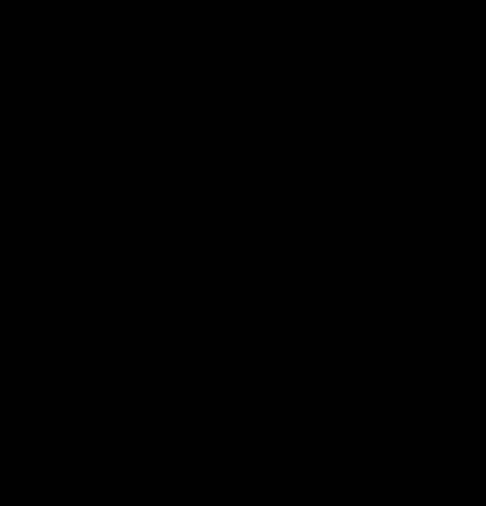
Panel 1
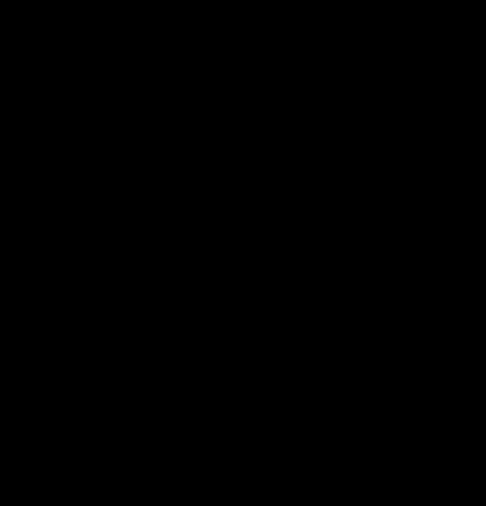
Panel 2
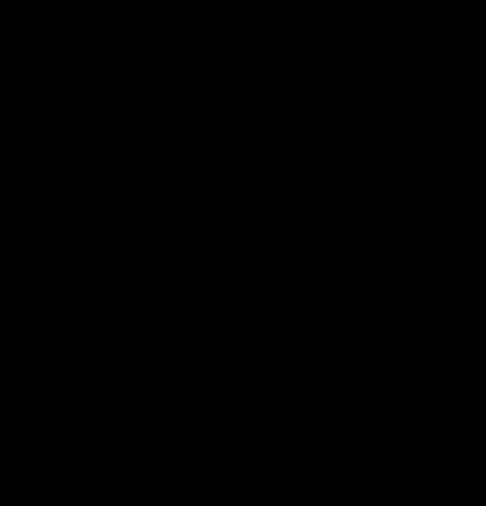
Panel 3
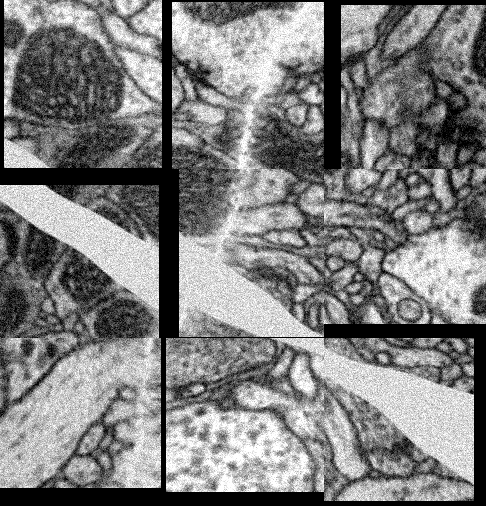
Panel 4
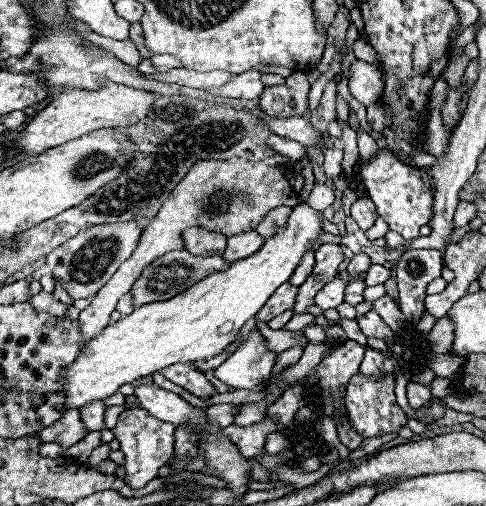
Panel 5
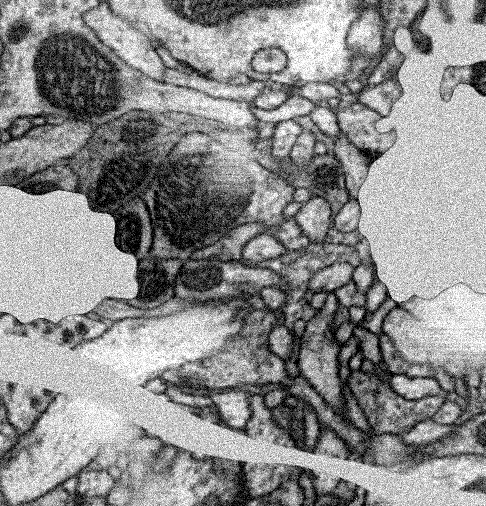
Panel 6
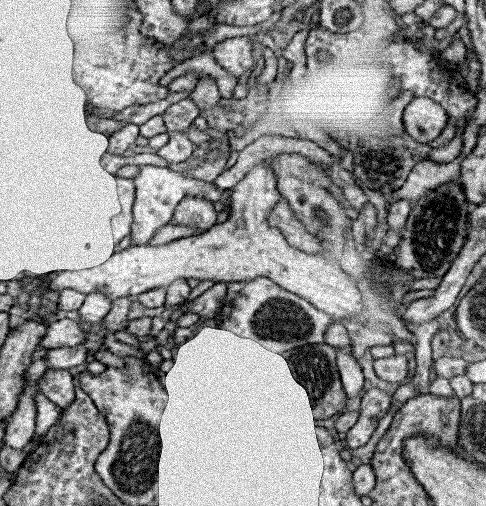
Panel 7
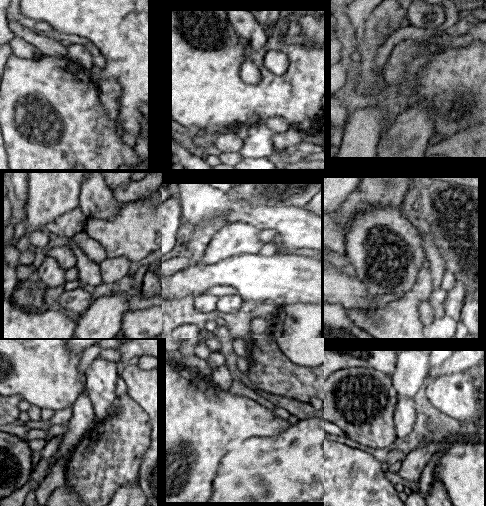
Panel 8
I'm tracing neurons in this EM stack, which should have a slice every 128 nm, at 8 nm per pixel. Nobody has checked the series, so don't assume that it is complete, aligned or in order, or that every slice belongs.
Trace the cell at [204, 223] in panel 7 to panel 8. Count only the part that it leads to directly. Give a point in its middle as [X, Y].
[237, 239]

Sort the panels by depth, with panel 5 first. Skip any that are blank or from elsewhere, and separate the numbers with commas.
5, 6, 4, 8, 7

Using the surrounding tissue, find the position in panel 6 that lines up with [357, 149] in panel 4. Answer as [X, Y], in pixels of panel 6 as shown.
[345, 160]

